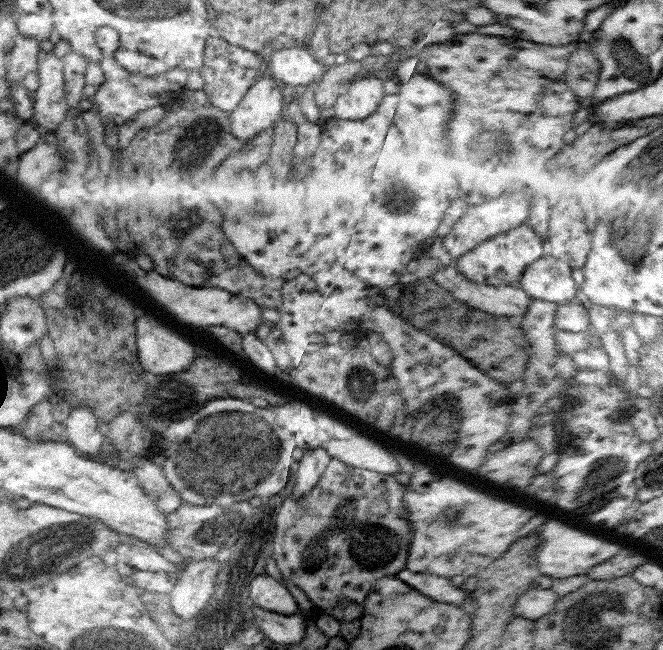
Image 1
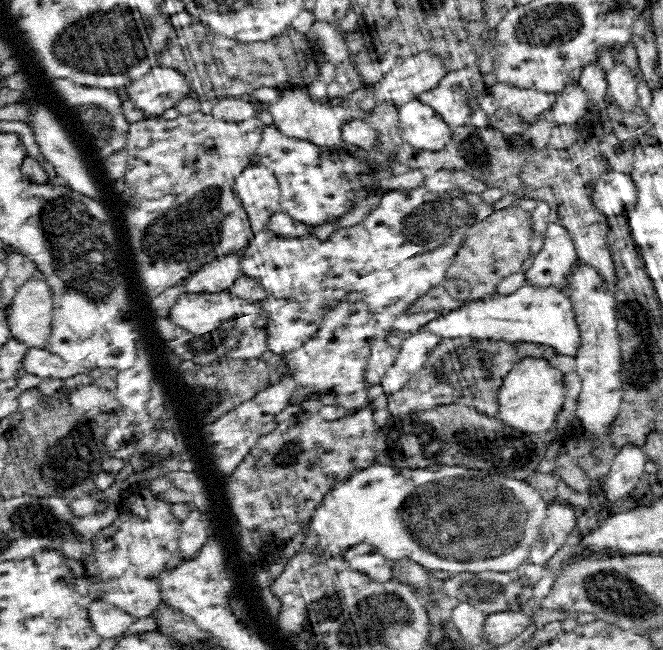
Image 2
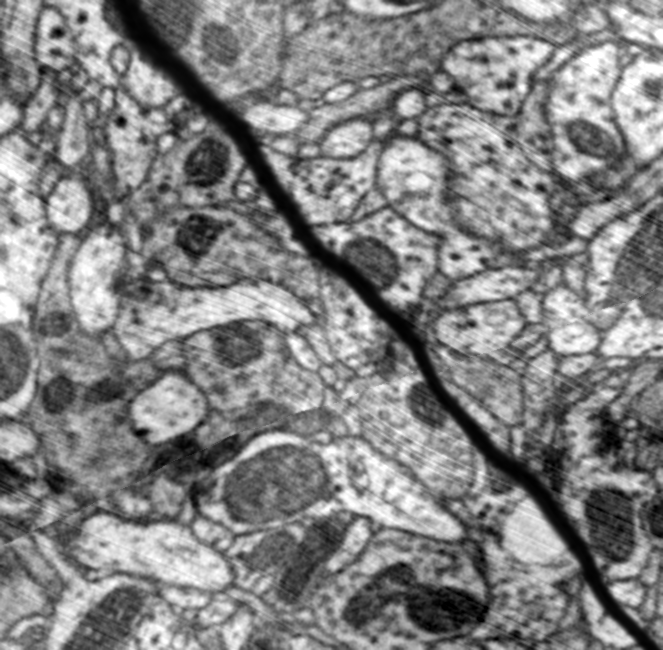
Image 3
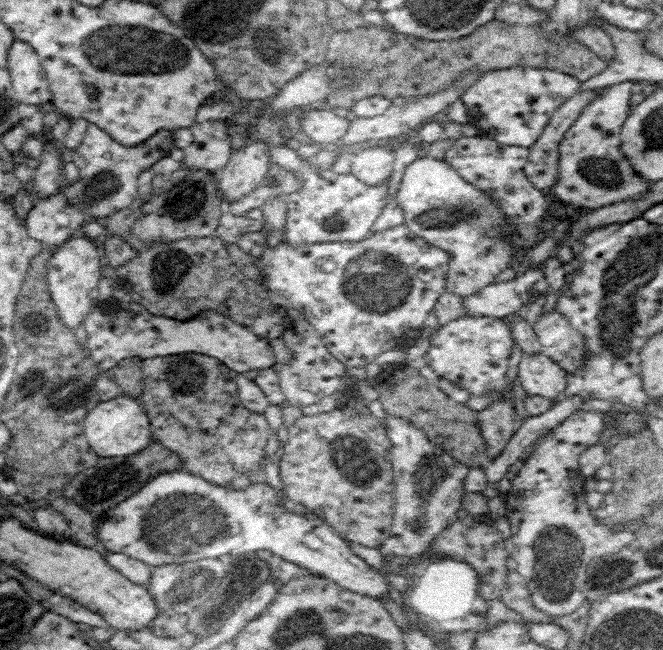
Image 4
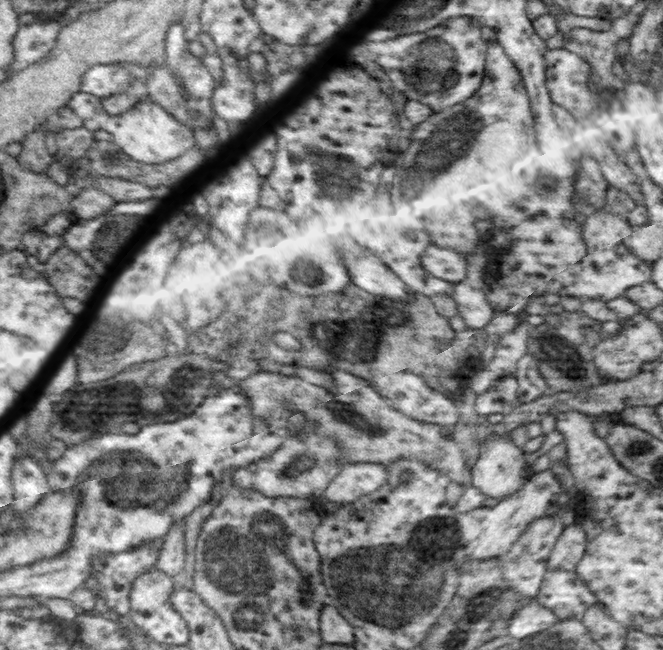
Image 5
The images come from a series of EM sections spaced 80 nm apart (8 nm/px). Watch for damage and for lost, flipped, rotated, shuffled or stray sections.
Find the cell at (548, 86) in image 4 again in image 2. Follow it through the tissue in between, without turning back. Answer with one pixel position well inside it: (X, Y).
(161, 88)

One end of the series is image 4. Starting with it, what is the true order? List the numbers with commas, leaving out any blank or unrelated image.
4, 3, 1, 2, 5

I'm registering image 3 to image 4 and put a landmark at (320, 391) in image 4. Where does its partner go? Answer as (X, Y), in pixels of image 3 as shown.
(365, 352)

